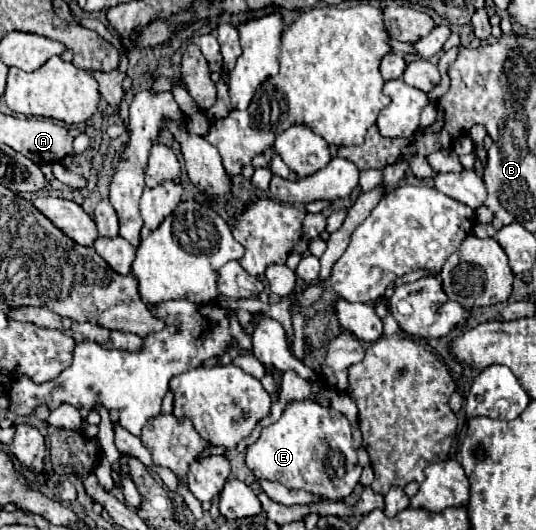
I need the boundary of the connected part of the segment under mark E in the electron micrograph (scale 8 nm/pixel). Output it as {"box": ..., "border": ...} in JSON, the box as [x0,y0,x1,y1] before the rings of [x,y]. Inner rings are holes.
{"box":[247,399,361,501],"border":[[[311,399],[289,403],[283,417],[261,431],[261,437],[247,447],[247,467],[257,479],[271,479],[289,489],[303,489],[327,501],[349,497],[361,477],[347,417]]]}

